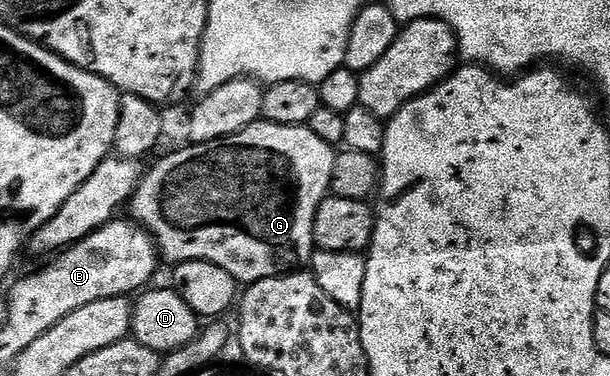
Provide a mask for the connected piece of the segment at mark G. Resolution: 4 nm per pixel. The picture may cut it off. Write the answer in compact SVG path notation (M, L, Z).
M262 118L259 119L258 123L252 124L249 128L240 130L231 136L225 136L207 144L190 144L185 147L158 161L151 172L149 169L143 175L141 190L135 192L128 205L129 219L150 230L151 236L158 241L158 251L163 261L171 260L171 265L177 266L189 260L207 260L224 270L228 270L228 274L232 274L232 278L242 286L255 284L264 278L284 276L295 270L305 269L309 265L310 259L313 258L316 251L314 243L316 210L330 192L332 170L336 166L335 145L324 142L324 138L320 138L320 134L313 132L309 126L273 124L271 120Z

